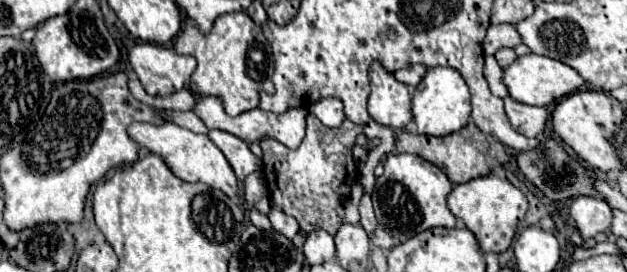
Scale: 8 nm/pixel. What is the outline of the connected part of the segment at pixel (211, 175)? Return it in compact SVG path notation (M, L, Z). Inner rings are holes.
M130 123L128 127L128 135L132 141L136 141L138 145L146 147L148 151L160 155L164 159L164 163L168 163L170 171L182 179L182 181L190 181L190 183L206 183L214 189L222 189L228 197L236 197L240 187L238 187L238 179L230 167L230 163L226 161L224 153L208 139L208 135L198 135L192 133L190 129L178 127L176 123L162 123L162 125L154 125L154 123Z

